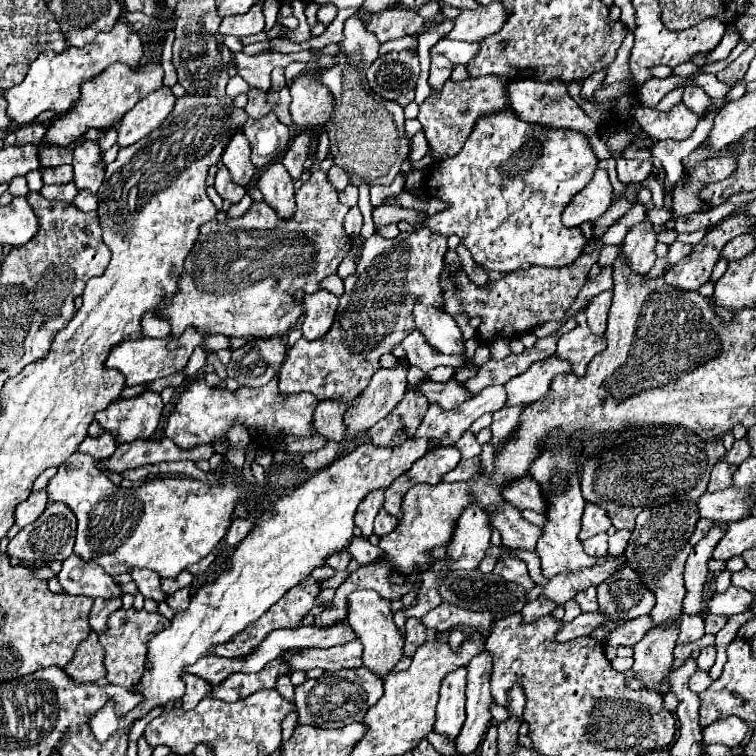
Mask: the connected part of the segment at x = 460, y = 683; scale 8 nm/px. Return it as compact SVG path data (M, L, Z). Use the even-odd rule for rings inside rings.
M466 668L454 670L444 678L440 686L440 700L436 706L436 726L434 730L456 738L466 718Z

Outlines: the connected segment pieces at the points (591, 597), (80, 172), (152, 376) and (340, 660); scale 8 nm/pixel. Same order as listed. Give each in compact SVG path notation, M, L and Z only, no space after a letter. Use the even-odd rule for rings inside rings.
M596 586L588 588L588 590L582 590L580 594L574 596L574 600L580 604L582 612L596 612L598 610L598 604L596 604Z
M86 140L82 146L74 148L74 184L78 190L90 190L92 194L98 192L102 180L104 180L104 170L96 166L102 158L100 146L96 142Z
M188 326L188 330L184 330L184 334L180 334L180 338L176 338L176 344L178 344L176 350L168 350L168 338L132 336L132 338L128 338L128 342L120 342L110 352L106 366L120 370L126 376L126 386L148 384L148 382L154 382L156 378L164 378L168 374L180 372L186 366L188 358L192 356L192 350L202 344L202 338L196 334L196 330L192 330L192 326Z
M352 640L344 646L304 648L298 652L284 652L280 660L288 662L288 666L292 666L292 672L312 668L322 668L328 672L336 672L340 668L358 668L362 666L362 644L358 640Z

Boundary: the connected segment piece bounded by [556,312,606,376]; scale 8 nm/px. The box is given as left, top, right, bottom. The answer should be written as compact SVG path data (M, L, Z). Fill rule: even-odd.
M578 312L576 314L576 328L572 332L560 336L556 356L564 358L566 362L572 362L572 370L576 376L584 376L588 362L596 354L600 354L604 350L604 346L606 346L606 340L594 336L588 330L584 312Z

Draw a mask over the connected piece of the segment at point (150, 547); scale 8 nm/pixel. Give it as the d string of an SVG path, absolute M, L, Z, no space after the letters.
M72 454L66 464L58 466L58 474L50 478L46 490L48 498L54 502L66 502L76 518L78 518L78 534L74 552L84 562L96 562L110 576L128 574L134 568L148 568L160 574L160 578L176 578L190 564L200 562L212 548L222 540L230 526L230 518L238 502L246 498L242 488L242 480L236 480L232 474L218 474L220 484L210 486L202 480L194 480L188 476L176 478L156 478L152 482L142 484L140 488L124 488L112 484L98 468L96 460L88 454Z

